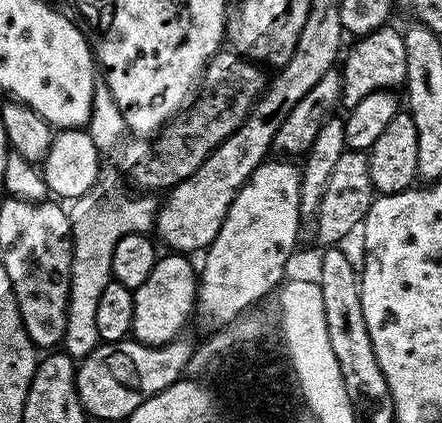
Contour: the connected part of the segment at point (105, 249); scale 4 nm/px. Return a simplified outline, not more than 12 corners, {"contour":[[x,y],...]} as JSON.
{"contour":[[104,181],[68,209],[73,284],[63,348],[102,343],[95,314],[111,254],[148,233],[158,201]]}

